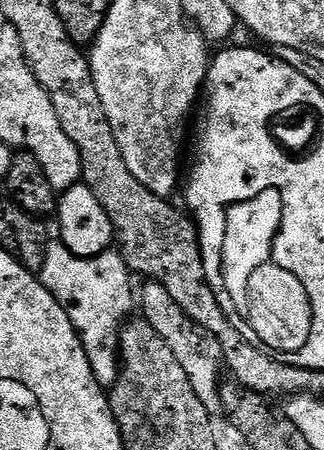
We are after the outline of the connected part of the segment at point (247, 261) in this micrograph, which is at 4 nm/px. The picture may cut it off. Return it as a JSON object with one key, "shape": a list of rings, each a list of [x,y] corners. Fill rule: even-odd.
{"shape":[[[269,188],[251,200],[231,206],[227,211],[226,235],[223,237],[223,291],[241,317],[247,316],[248,275],[257,267],[272,260],[273,243],[281,227],[284,203],[279,189]]]}

